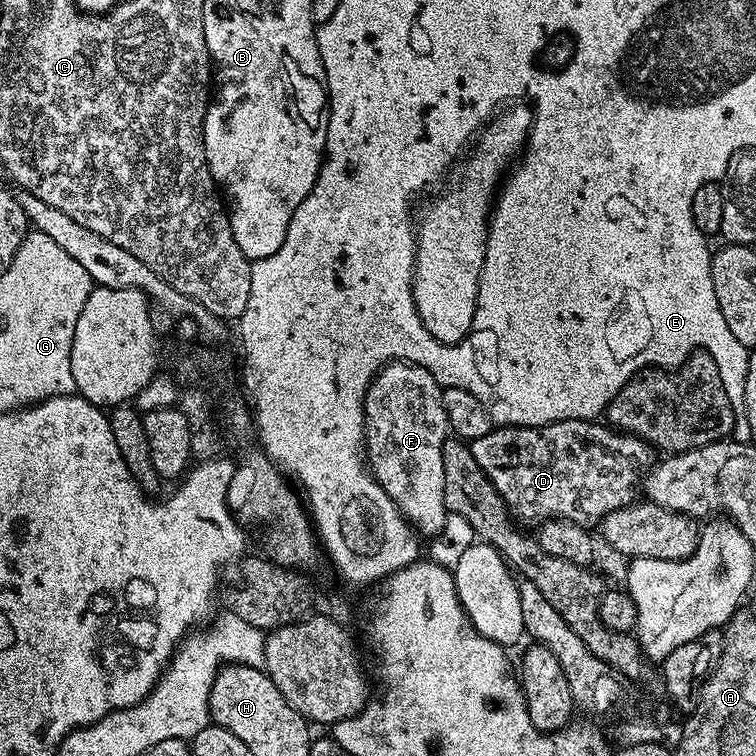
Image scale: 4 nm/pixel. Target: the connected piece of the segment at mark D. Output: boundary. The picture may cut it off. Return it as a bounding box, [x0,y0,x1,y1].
[470,420,654,526]

